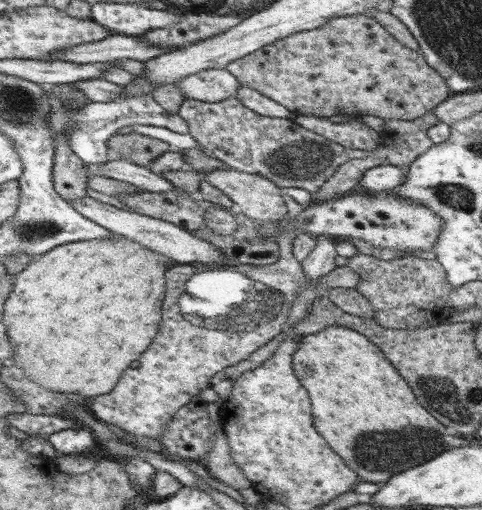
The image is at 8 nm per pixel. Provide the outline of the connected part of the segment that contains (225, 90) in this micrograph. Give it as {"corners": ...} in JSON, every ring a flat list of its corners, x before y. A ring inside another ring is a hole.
{"corners":[[212,68,176,80,174,85,186,99,220,102,234,97,242,83,225,68]]}

